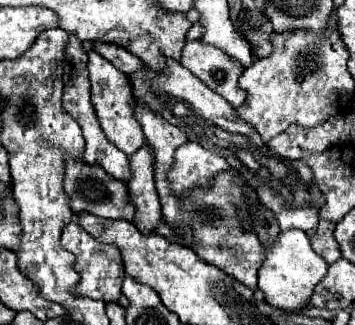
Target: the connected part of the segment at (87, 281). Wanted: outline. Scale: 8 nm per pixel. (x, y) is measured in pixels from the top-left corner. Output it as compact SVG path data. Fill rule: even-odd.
M72 219L72 223L68 223L62 231L62 245L72 251L76 255L76 271L80 273L80 283L76 287L78 295L90 297L90 299L100 299L100 301L118 301L120 299L120 283L124 279L124 263L122 263L122 255L118 251L116 245L106 245L102 241L98 241L96 237L92 237L90 233L86 233L76 219Z

